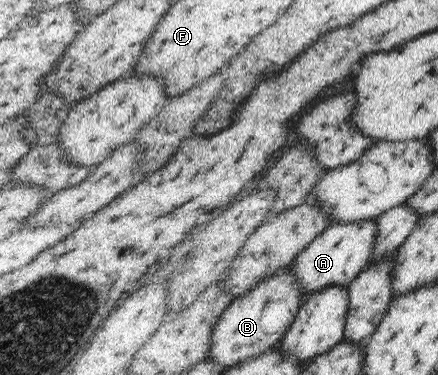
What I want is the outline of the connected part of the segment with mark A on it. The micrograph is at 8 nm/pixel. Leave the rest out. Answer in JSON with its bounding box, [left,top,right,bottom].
[291,218,378,293]

